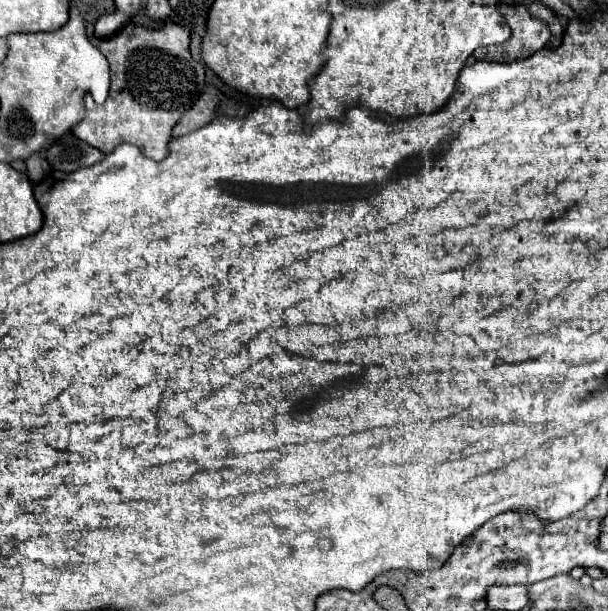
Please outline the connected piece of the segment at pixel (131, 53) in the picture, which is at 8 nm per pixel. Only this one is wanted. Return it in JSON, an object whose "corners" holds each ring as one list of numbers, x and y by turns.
{"corners":[[165,22,161,30,147,30,143,26,127,24,111,38,93,38,93,44,101,50,101,54,107,58,111,68,111,90,105,104,95,104,89,93,84,96,85,115,79,124,73,126,73,134,79,136,83,142,95,146,97,150,103,150,103,154,109,154,117,144,129,142,137,146,147,158,151,160,163,160,169,150,171,130,181,118,183,110,189,110,195,100,201,94,201,88,205,86,205,68,201,62,195,62,189,54,189,32,173,22]]}

